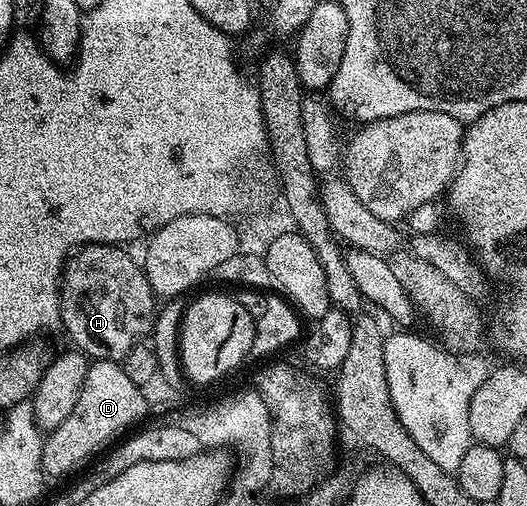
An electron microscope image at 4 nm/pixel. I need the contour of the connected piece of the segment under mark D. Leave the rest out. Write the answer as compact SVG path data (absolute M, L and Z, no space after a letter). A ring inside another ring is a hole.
M111 359L95 360L86 373L86 385L82 385L78 405L74 405L70 417L66 417L66 421L62 421L58 429L47 432L42 449L42 469L45 476L49 480L64 479L67 475L75 476L83 472L93 460L103 456L125 432L135 428L137 426L135 423L144 414L149 414L149 411L150 408L143 400L140 387L134 385L130 377L126 377L124 368L119 362Z

